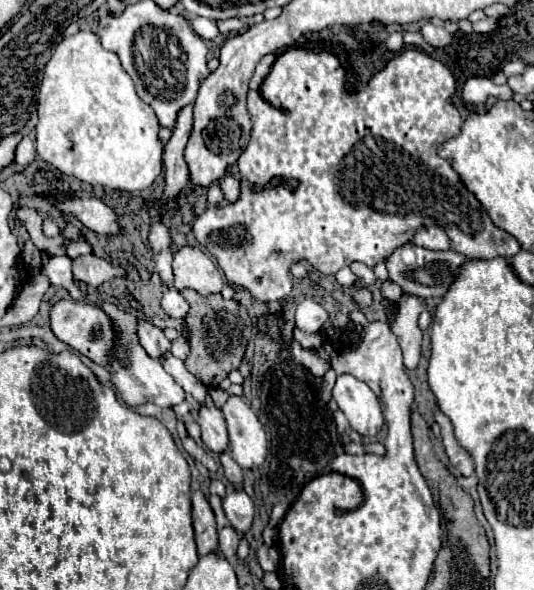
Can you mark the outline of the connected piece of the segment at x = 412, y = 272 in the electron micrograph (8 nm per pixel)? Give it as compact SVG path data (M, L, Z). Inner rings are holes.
M405 244L401 248L397 248L391 258L387 258L387 270L389 270L389 278L393 282L397 282L405 294L413 294L413 296L421 296L421 298L441 298L445 296L445 290L449 290L449 286L455 282L457 274L461 272L461 266L467 262L467 258L455 250L447 250L447 252L433 252L427 248L419 248L415 244Z

